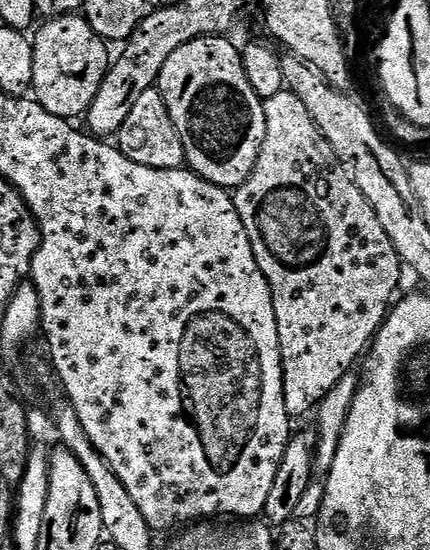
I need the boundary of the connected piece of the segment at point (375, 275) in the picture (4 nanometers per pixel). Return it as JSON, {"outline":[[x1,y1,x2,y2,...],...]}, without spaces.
{"outline":[[287,89,274,93,274,97,264,100,266,113,266,137,262,141,262,149,258,153,258,161,250,173,250,177,238,188,235,188,234,198,238,217,242,217,242,225,250,237,250,245,254,249,254,257,258,261,258,269,266,277,272,287,272,300,274,301,274,317,278,321,278,341,280,342,280,355,284,358,284,400,289,416,304,415,307,411,315,412,327,394,345,377,348,370,355,368,362,356,369,350,370,344,380,331,380,326,387,319,390,308,397,298,396,290,400,287,400,271,402,264,400,254,394,249,386,229,382,229,378,221,378,213,366,201,362,189,358,189,355,178,350,174,335,149,326,141,326,137,318,129,314,117,310,117,310,109,302,105,302,101,293,91]]}

